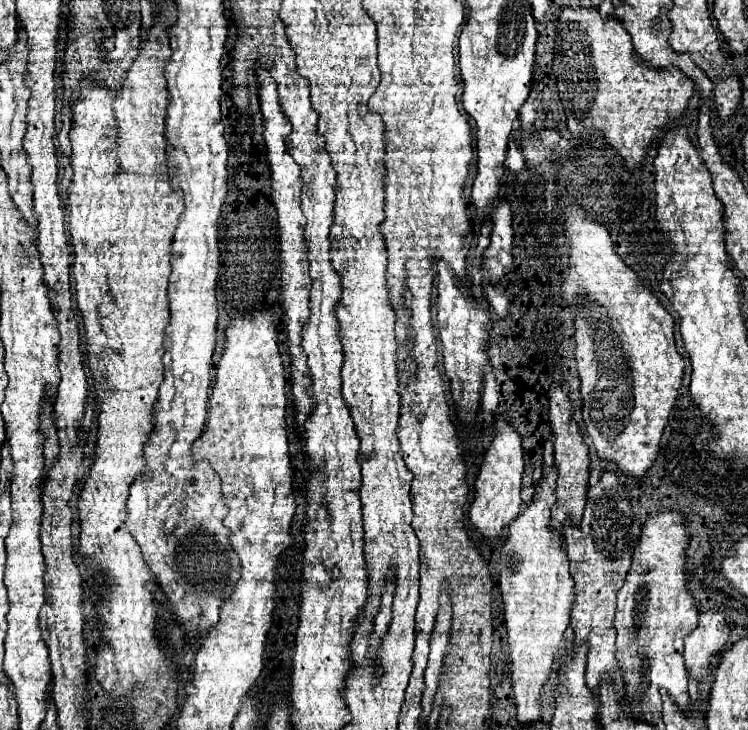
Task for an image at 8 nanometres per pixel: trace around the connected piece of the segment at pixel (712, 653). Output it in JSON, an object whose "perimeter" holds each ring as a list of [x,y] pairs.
{"perimeter":[[[703,611],[699,625],[685,637],[685,665],[699,683],[709,675],[709,663],[719,655],[729,639],[729,623],[719,611]]]}

